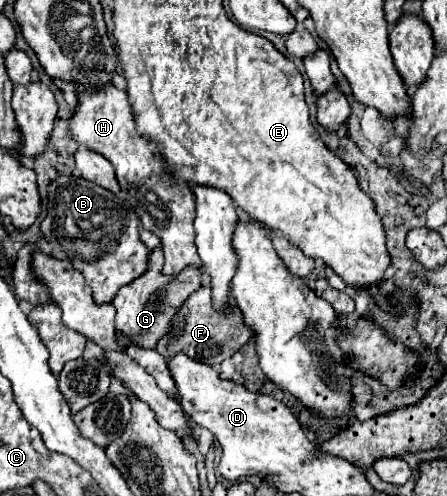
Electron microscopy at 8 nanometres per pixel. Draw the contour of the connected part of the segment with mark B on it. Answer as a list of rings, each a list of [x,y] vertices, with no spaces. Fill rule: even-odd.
[[[76,174],[58,176],[48,184],[48,204],[46,204],[46,214],[40,224],[40,230],[48,240],[48,244],[52,246],[52,256],[60,260],[70,260],[74,268],[84,274],[84,280],[92,288],[92,298],[96,304],[110,302],[122,286],[130,284],[134,278],[146,272],[150,248],[140,240],[138,216],[134,214],[132,208],[126,208],[120,196],[84,180],[82,176],[76,176]]]

